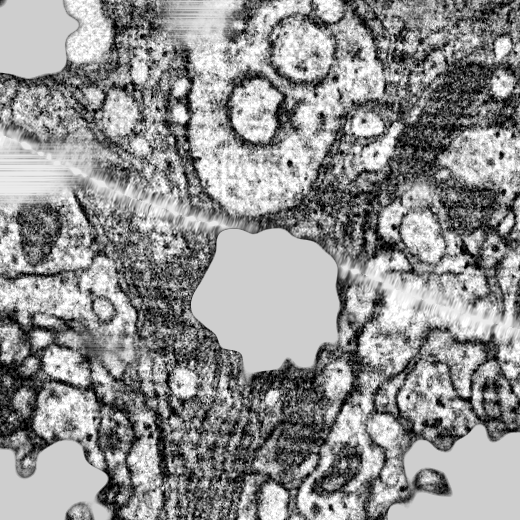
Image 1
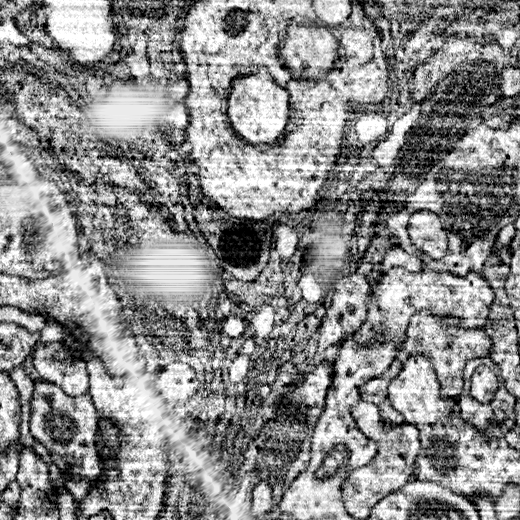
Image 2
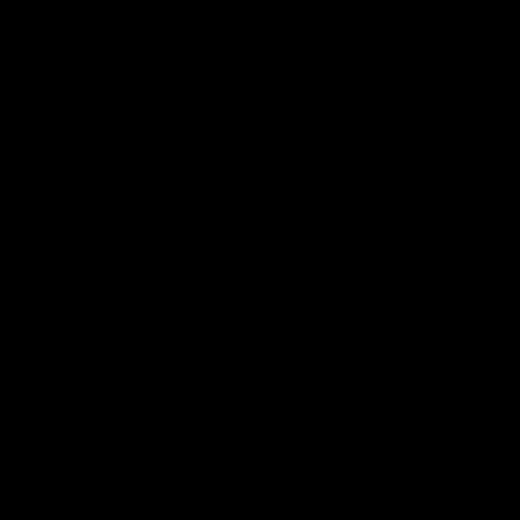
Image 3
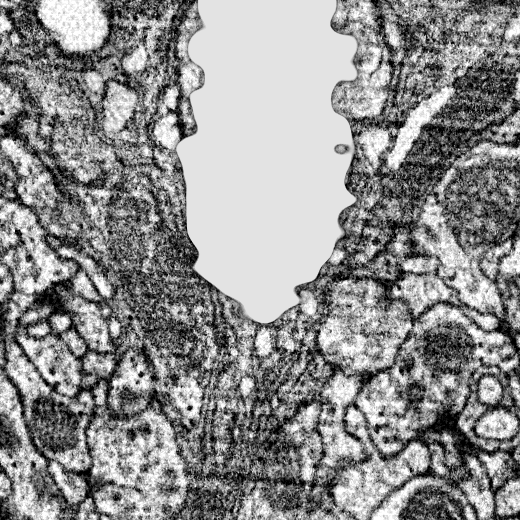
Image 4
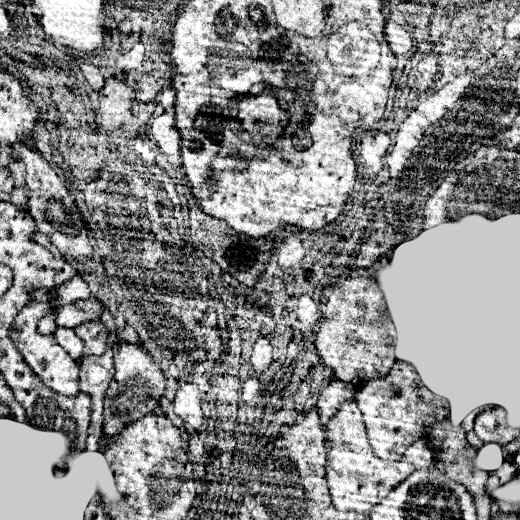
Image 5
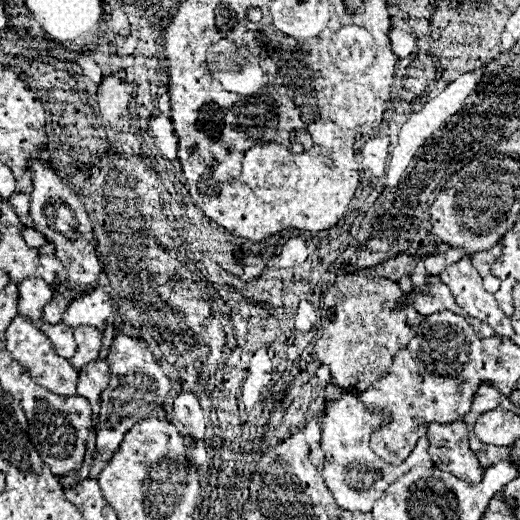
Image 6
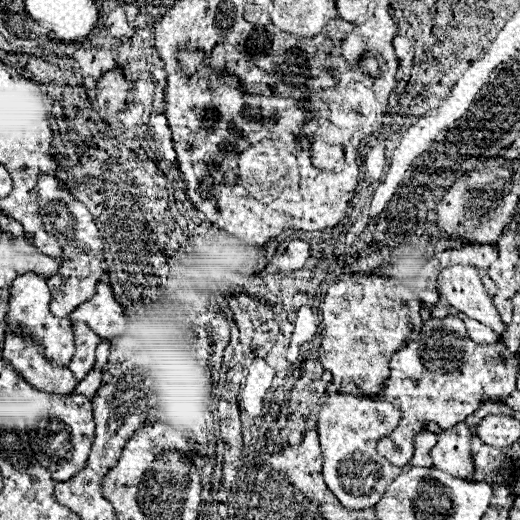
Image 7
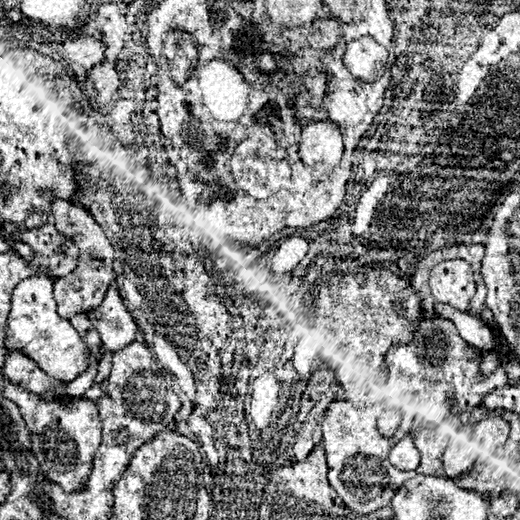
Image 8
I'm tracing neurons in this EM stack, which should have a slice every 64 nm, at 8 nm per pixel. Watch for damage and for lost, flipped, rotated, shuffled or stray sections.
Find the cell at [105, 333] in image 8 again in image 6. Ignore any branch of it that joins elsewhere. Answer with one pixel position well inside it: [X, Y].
[95, 310]

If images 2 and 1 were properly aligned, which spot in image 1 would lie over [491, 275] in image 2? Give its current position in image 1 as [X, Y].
[487, 276]

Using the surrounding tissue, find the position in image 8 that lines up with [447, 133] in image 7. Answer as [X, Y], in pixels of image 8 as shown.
[440, 128]

